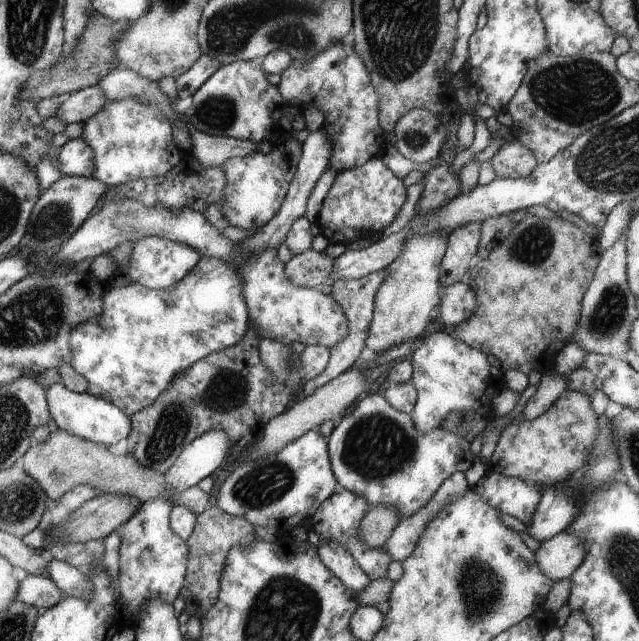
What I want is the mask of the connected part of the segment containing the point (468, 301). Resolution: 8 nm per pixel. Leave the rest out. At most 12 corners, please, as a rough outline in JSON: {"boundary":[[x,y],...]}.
{"boundary":[[467,280],[443,288],[438,319],[448,330],[477,309]]}

